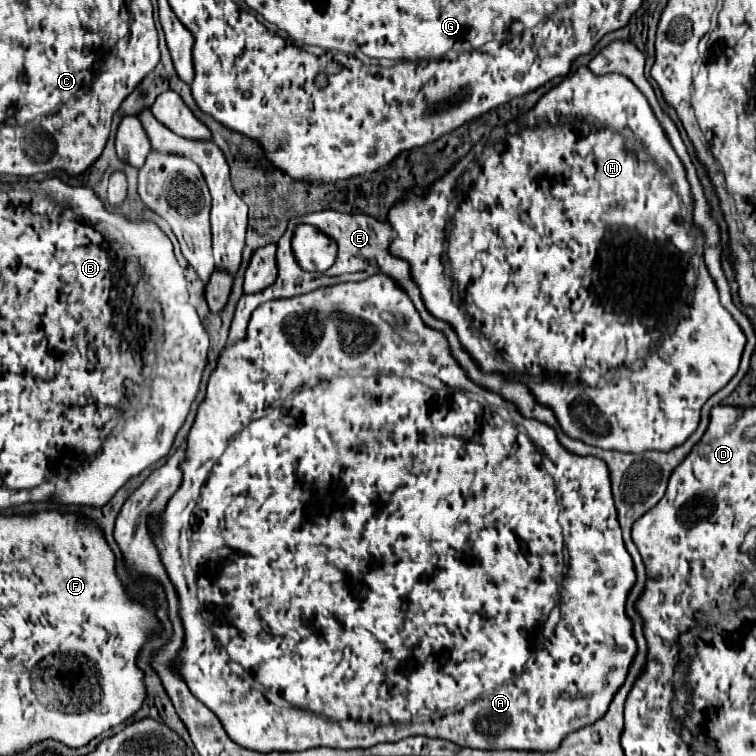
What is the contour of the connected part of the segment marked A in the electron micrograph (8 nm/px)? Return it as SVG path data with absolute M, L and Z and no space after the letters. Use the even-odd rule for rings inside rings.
M372 275L364 281L358 281L358 283L338 283L338 285L332 285L332 287L320 287L320 289L314 289L310 293L304 293L304 295L296 295L294 299L278 299L278 303L264 303L262 307L258 307L248 323L248 331L246 331L246 339L238 341L234 347L228 347L220 359L218 359L218 365L214 369L214 373L210 375L210 381L208 381L208 391L206 391L206 397L204 401L200 403L198 407L198 413L196 413L196 421L188 433L188 459L184 459L184 463L180 465L183 478L182 487L174 493L174 497L168 501L168 507L164 511L164 517L162 517L162 525L158 527L158 549L160 549L160 555L162 555L162 561L166 565L166 571L172 579L172 583L176 585L176 591L180 595L180 615L184 619L184 631L186 631L186 643L184 643L184 649L182 649L182 665L180 665L180 675L182 679L186 681L186 685L190 687L192 695L196 699L200 699L204 705L208 705L216 715L218 719L222 721L226 733L230 735L230 739L234 739L238 745L246 747L246 749L254 749L254 751L262 751L262 753L270 753L270 751L306 751L306 749L312 749L312 747L338 747L338 749L364 749L364 747L372 747L372 745L378 745L378 743L388 743L388 741L400 741L400 739L406 739L410 735L426 735L426 737L440 737L440 739L448 739L456 745L466 745L466 747L478 747L478 749L526 749L526 751L546 751L546 749L554 749L558 747L558 743L562 741L562 735L568 735L570 731L576 731L578 727L586 727L590 723L594 723L594 719L602 717L606 713L606 707L610 705L610 699L614 697L614 691L624 683L626 679L626 673L628 673L628 667L632 663L632 657L636 655L636 641L632 637L632 625L624 613L624 603L626 603L626 597L628 597L628 591L632 589L632 585L636 583L636 573L634 573L634 563L632 563L632 557L630 553L626 551L624 547L624 541L622 541L622 531L620 531L620 525L618 525L618 517L616 517L616 507L614 507L614 499L612 499L612 491L610 491L610 477L608 477L608 471L606 471L606 463L602 463L600 459L594 459L594 457L578 457L578 455L570 455L560 443L558 439L554 439L554 431L550 431L550 427L534 421L534 419L522 419L522 415L518 415L518 411L514 411L514 407L510 407L510 403L506 403L504 399L498 399L498 395L490 395L488 391L482 391L482 387L476 387L474 383L470 383L470 379L466 379L466 375L462 375L462 369L454 363L452 355L448 355L448 343L444 339L442 333L434 331L434 329L428 329L422 319L418 317L416 309L412 307L408 295L400 289L400 287L394 287L394 281L392 279L386 279L386 275ZM382 313L398 313L402 317L408 319L408 331L416 333L418 335L418 341L408 345L398 333L396 329L386 323L382 319ZM416 347L430 347L434 351L430 351L430 355L426 357L418 357L418 361L422 361L422 375L426 377L436 377L440 379L446 389L430 389L428 385L412 379L412 363L414 363L414 357L406 361L406 353L416 349ZM565 548L568 548L568 559L562 557ZM182 557L184 557L184 563L190 563L190 567L198 573L198 581L196 581L196 597L192 595L194 593L194 587L192 583L188 583L190 579L184 575L184 567L182 567ZM538 623L540 623L540 629L544 625L544 635L550 637L550 645L544 647L542 651L536 653L536 663L534 665L526 665L526 661L530 659L530 655L537 649L534 639L538 635ZM604 635L612 635L614 641L616 641L616 653L614 651L608 651L606 645L604 645ZM572 657L578 657L578 663L572 663ZM230 661L238 661L248 673L252 673L254 679L248 679L248 675L238 675L230 669ZM264 685L264 689L268 691L266 695L262 691L256 691L260 689L258 687Z

